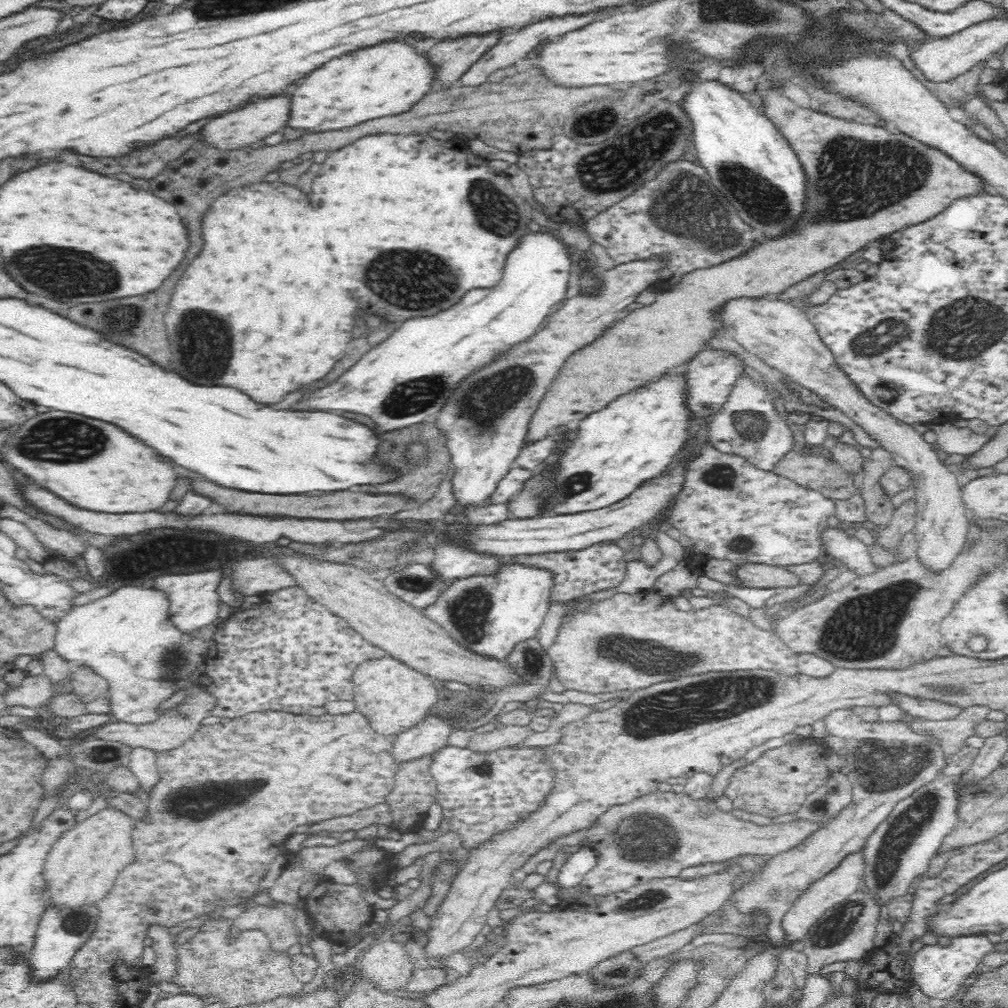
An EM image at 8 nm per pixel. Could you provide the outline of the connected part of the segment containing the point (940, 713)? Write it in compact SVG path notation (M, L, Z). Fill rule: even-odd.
M896 697L898 705L908 717L922 717L925 719L943 719L956 716L962 708L944 704L937 700L922 700L914 697Z

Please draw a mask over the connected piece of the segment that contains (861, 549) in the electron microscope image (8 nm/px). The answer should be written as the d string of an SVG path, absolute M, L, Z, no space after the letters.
M827 527L822 534L822 542L828 553L860 577L872 574L877 569L871 563L868 546L855 537L850 537L843 529Z

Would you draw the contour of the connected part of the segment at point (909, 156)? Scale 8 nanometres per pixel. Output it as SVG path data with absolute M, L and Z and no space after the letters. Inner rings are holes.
M772 86L771 89L761 93L766 101L765 117L772 121L776 130L790 143L804 165L805 174L808 174L808 208L798 226L798 234L792 230L792 234L783 238L764 239L738 258L685 274L678 284L658 290L652 304L625 313L620 320L606 327L601 335L592 339L592 342L575 350L566 358L532 413L523 447L543 440L570 420L582 420L590 413L606 408L607 404L619 396L643 388L652 380L664 376L668 370L688 362L697 352L706 348L706 342L712 340L718 330L721 331L719 322L711 314L726 299L781 294L812 274L839 264L857 250L865 250L876 239L886 238L906 226L930 220L930 217L940 214L955 198L984 192L982 182L977 176L966 172L939 150L922 146L921 142L904 134L891 132L887 127L878 127L856 119L850 122L819 113L805 105L801 107L786 99L781 88ZM946 172L952 172L950 184L946 184ZM848 174L852 174L850 180L842 180Z

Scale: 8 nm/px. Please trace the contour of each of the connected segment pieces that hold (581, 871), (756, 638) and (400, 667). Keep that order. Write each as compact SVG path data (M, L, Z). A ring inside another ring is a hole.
M582 846L577 852L572 853L560 868L557 884L560 887L563 897L568 895L572 888L579 884L585 874L595 867L598 860L599 850L592 846Z
M649 591L608 596L585 614L564 620L554 642L545 651L562 688L588 694L632 691L654 684L658 686L658 682L666 678L673 680L706 672L757 668L778 670L784 674L796 672L790 670L796 660L794 653L769 628L760 628L731 607L681 611L670 597ZM646 670L652 672L646 674ZM665 670L672 670L675 675L664 676Z
M388 654L359 664L350 677L355 711L366 717L370 729L376 734L384 734L383 737L391 738L390 734L401 734L420 724L433 713L432 706L440 698L432 678Z

